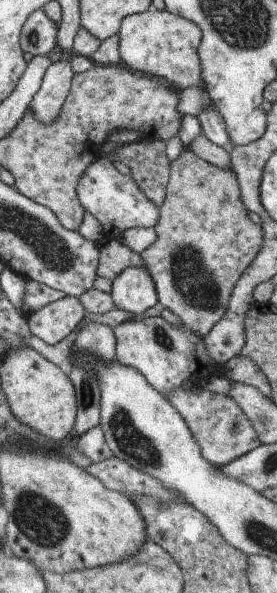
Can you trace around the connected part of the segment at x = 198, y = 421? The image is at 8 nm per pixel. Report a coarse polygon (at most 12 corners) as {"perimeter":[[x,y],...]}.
{"perimeter":[[178,387],[167,398],[217,467],[259,445],[228,395]]}

